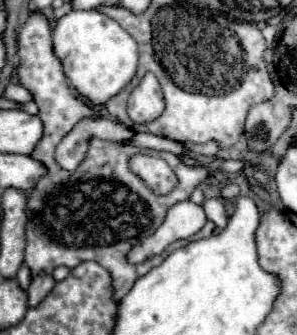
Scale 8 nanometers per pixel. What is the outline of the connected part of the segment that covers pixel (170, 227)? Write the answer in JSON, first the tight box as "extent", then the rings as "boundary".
{"extent":[127,201,207,265],"boundary":[[[191,201],[175,203],[167,211],[167,217],[159,225],[159,229],[153,235],[149,235],[147,239],[143,239],[131,247],[131,251],[127,253],[127,261],[133,265],[139,265],[155,255],[161,255],[173,241],[191,237],[193,227],[205,225],[205,221],[207,221],[207,217],[205,217],[205,211],[201,205],[195,205]]]}

